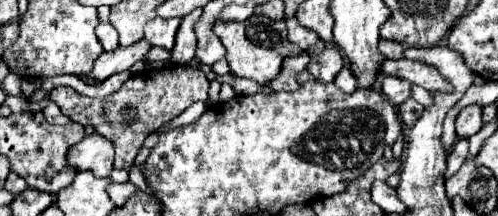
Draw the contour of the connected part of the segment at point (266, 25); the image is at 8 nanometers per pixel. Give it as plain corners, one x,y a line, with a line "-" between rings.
250,16
244,22
222,22
218,20
214,24
214,34
220,38
220,42
226,46
226,60
230,64
232,74
240,78
254,80
262,86
268,86
270,80
274,80
280,74
282,62
286,56
298,56
302,50
288,40
286,22
284,20
270,20
266,16

